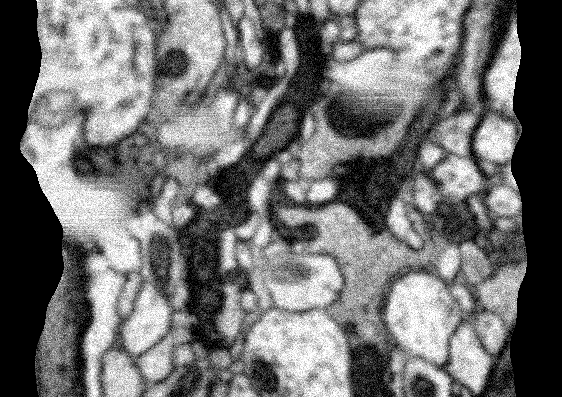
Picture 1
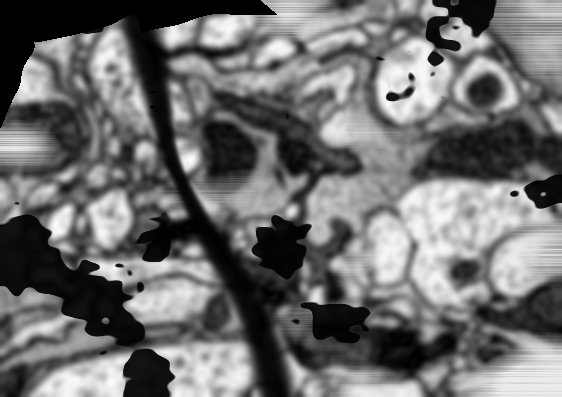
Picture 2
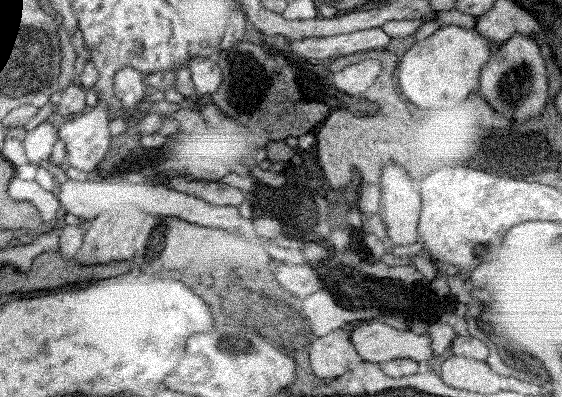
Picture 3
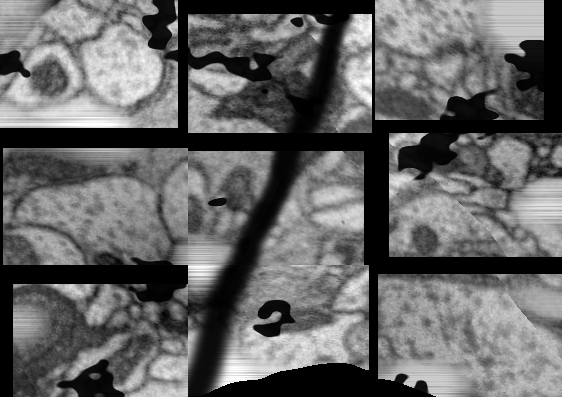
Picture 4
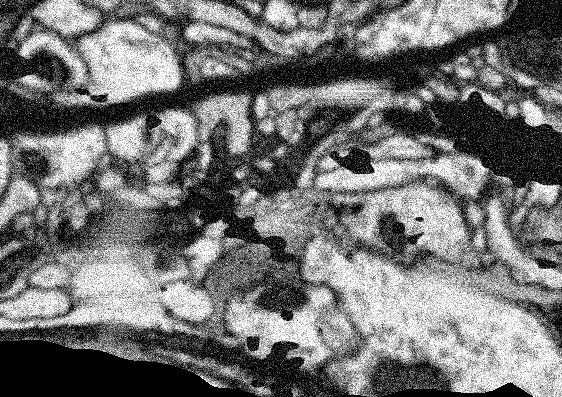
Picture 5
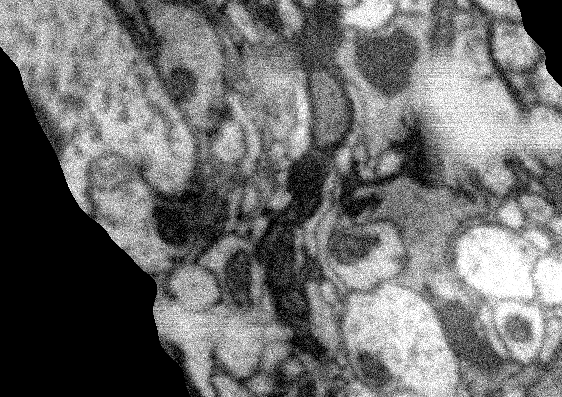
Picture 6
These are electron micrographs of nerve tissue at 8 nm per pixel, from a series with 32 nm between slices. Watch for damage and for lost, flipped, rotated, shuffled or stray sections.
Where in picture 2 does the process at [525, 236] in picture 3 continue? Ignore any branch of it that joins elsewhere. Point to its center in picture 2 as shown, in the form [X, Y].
[515, 271]

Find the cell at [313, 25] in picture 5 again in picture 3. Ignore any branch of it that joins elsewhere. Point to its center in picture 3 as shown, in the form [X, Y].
[272, 2]

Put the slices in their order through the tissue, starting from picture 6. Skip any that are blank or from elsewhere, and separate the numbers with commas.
6, 1, 4, 5, 2, 3

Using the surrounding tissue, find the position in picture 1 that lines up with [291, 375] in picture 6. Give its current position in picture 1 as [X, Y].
[180, 360]

